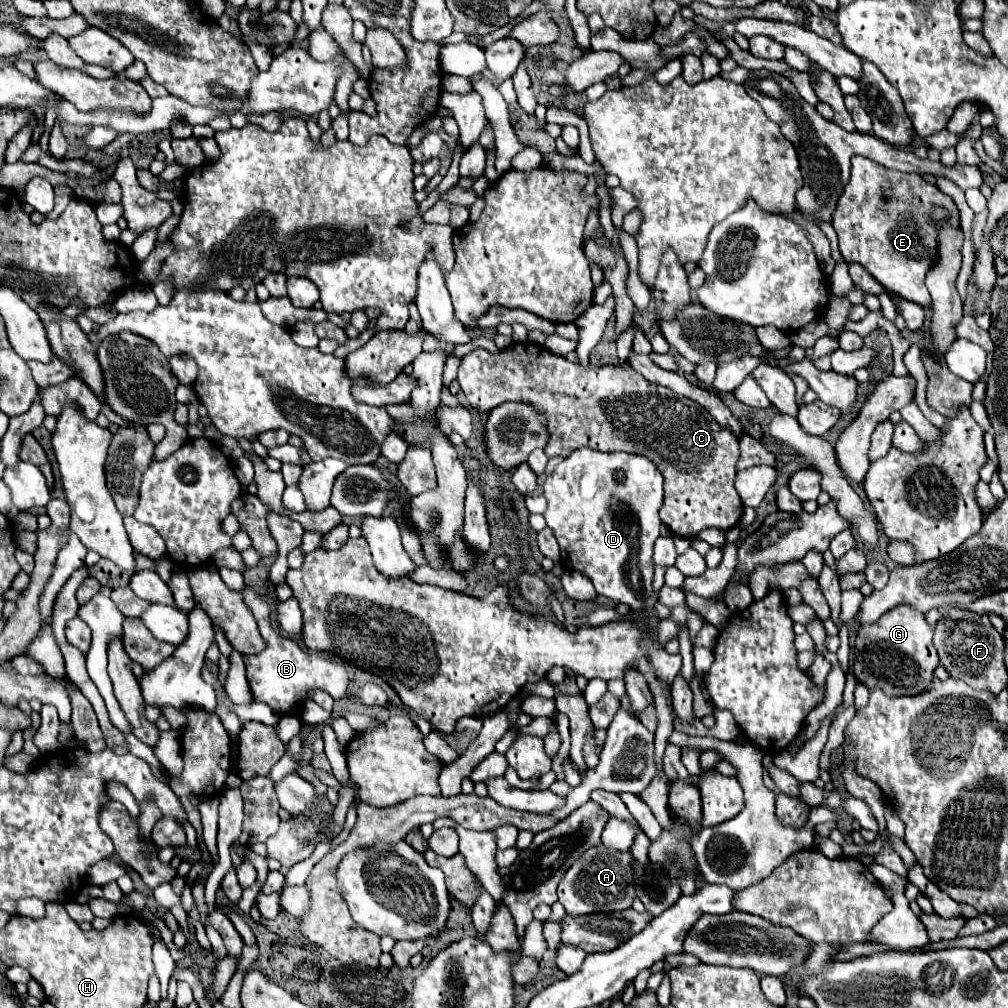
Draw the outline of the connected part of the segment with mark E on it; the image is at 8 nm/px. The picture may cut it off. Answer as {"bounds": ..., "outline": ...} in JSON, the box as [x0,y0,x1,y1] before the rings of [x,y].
{"bounds":[832,157,960,305],"outline":[[[852,157],[850,181],[844,187],[842,197],[838,199],[836,213],[834,213],[836,219],[832,217],[832,227],[836,229],[838,245],[840,245],[840,253],[844,261],[864,265],[876,281],[880,281],[888,291],[904,297],[906,301],[912,301],[918,305],[930,305],[930,295],[924,285],[924,277],[938,257],[938,249],[936,249],[938,229],[930,223],[932,207],[948,209],[952,213],[952,223],[958,221],[960,213],[954,201],[948,195],[944,195],[936,185],[928,185],[920,175],[884,169],[866,157]]]}

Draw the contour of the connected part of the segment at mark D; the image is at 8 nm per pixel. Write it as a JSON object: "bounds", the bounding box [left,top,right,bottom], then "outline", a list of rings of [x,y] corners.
{"bounds":[544,447,662,633],"outline":[[[580,447],[572,451],[554,471],[552,477],[544,479],[544,497],[548,499],[548,509],[544,513],[548,527],[554,531],[560,545],[560,561],[566,569],[580,571],[590,577],[598,595],[630,607],[632,625],[648,623],[652,633],[656,633],[660,617],[656,615],[656,595],[652,589],[654,561],[652,547],[660,537],[660,517],[658,509],[662,505],[662,475],[656,465],[644,455],[632,453],[602,453],[590,447]]]}

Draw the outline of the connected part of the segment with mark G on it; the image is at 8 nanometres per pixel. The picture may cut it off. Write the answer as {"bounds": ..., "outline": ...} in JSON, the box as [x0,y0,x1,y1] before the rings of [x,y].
{"bounds":[852,605,938,697],"outline":[[[908,605],[890,609],[876,623],[858,629],[854,641],[852,675],[870,691],[882,689],[890,697],[922,693],[934,679],[934,669],[938,667],[938,653],[932,645],[932,633],[934,629],[916,609]]]}

